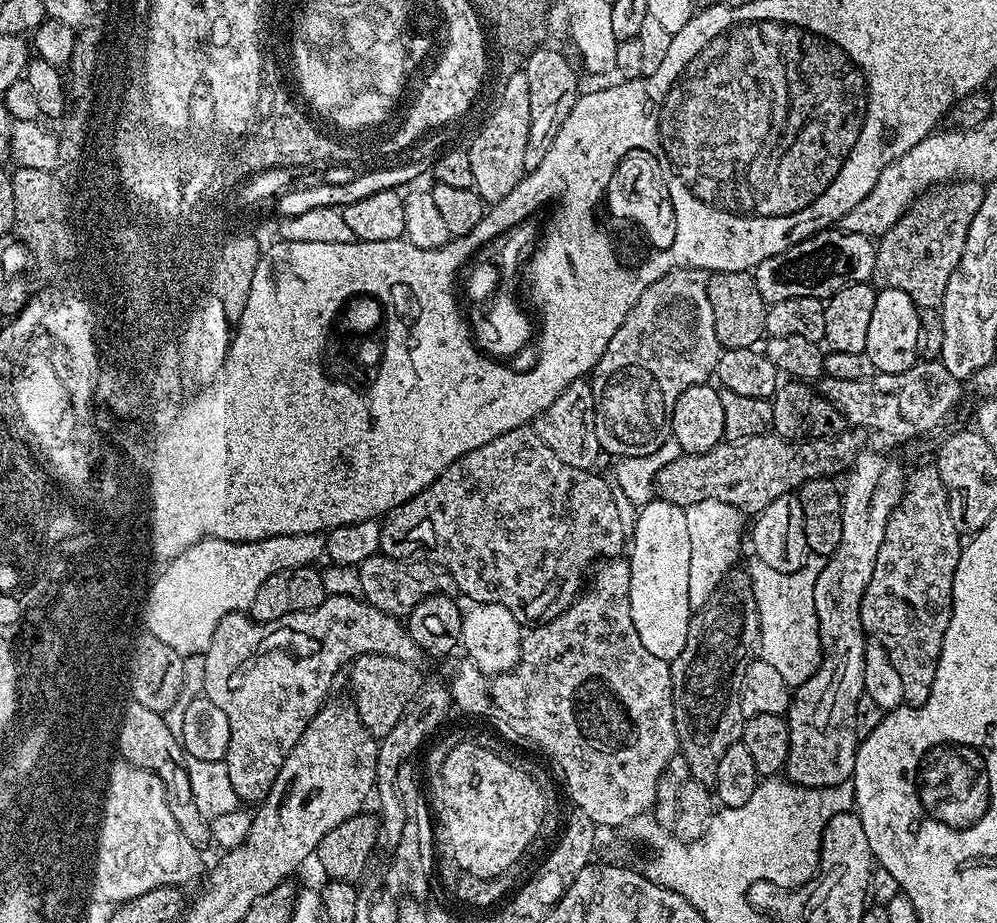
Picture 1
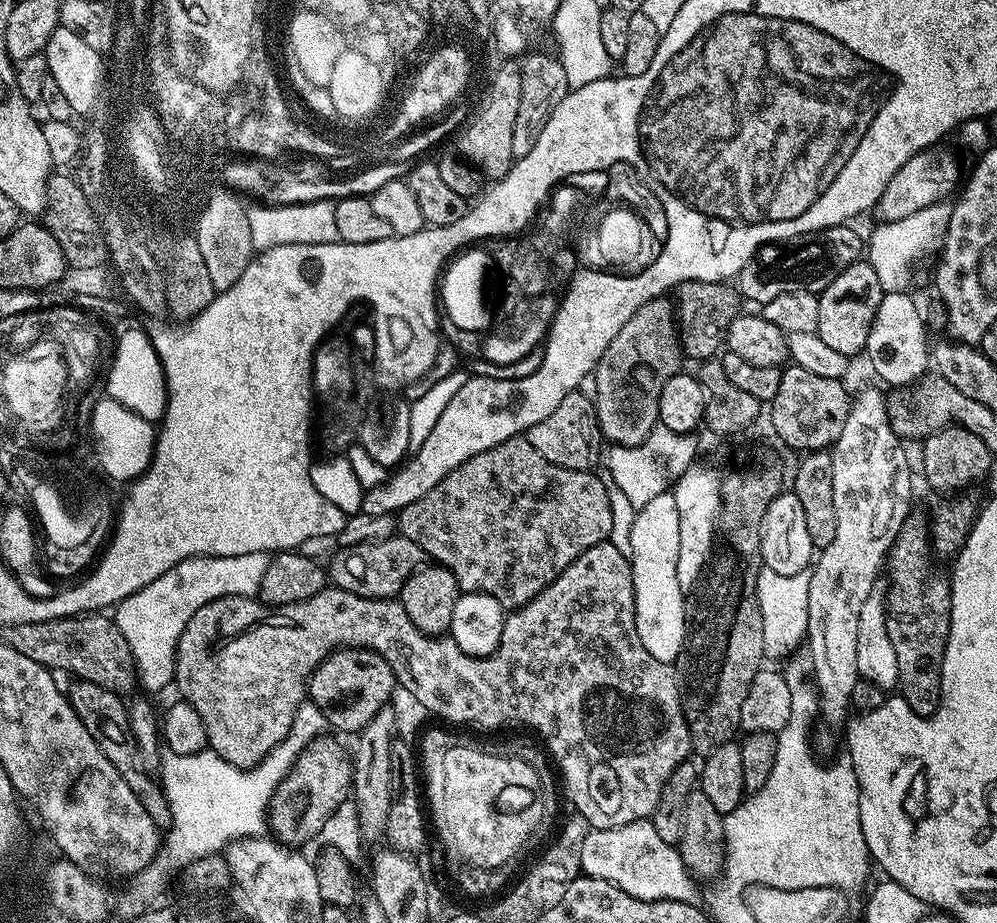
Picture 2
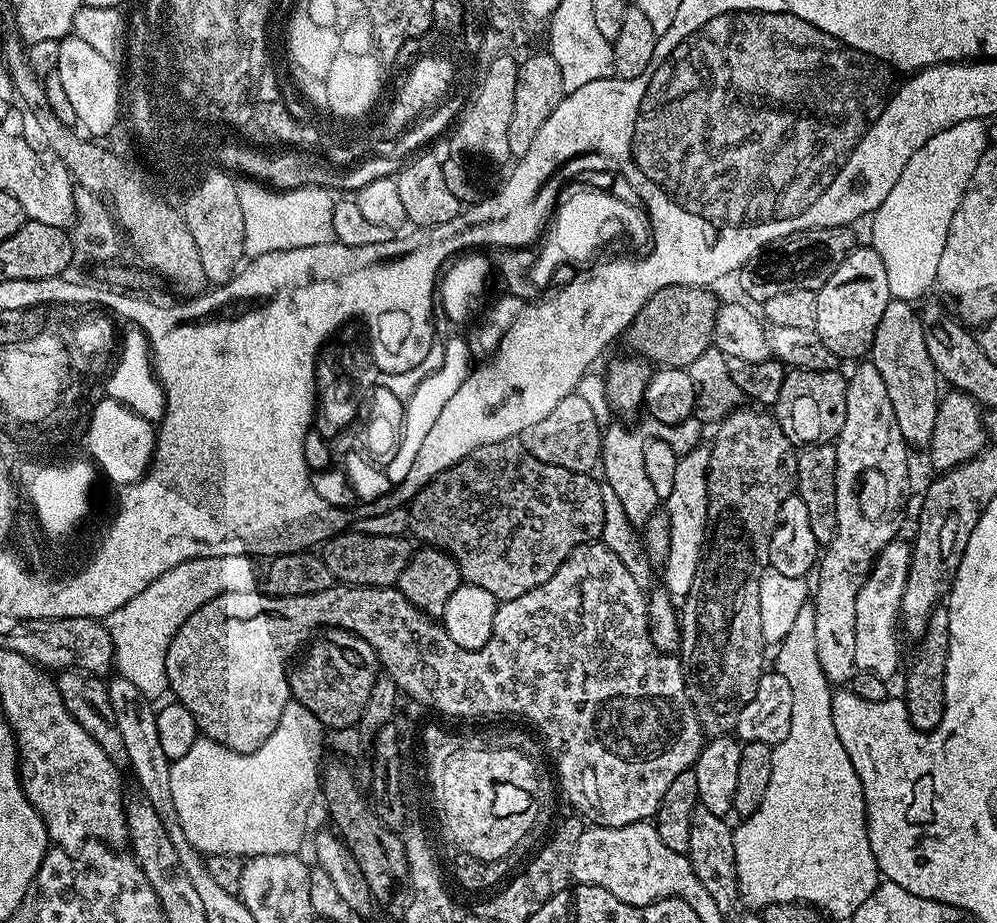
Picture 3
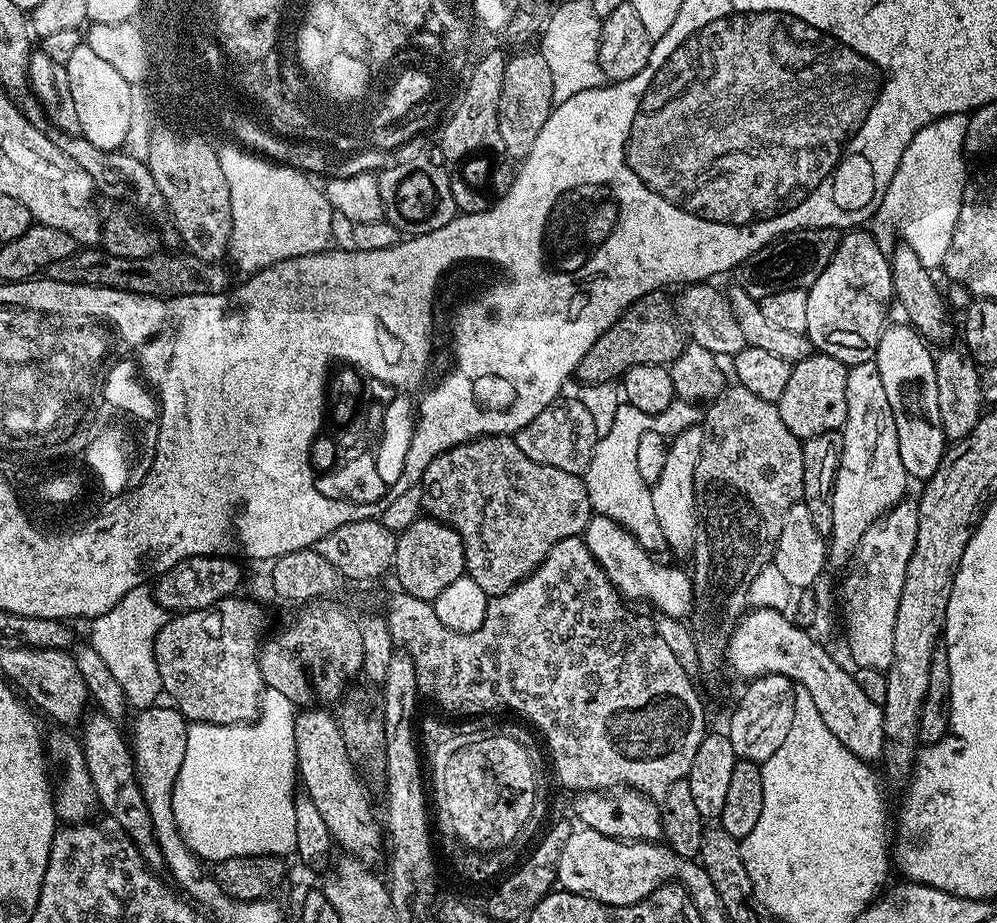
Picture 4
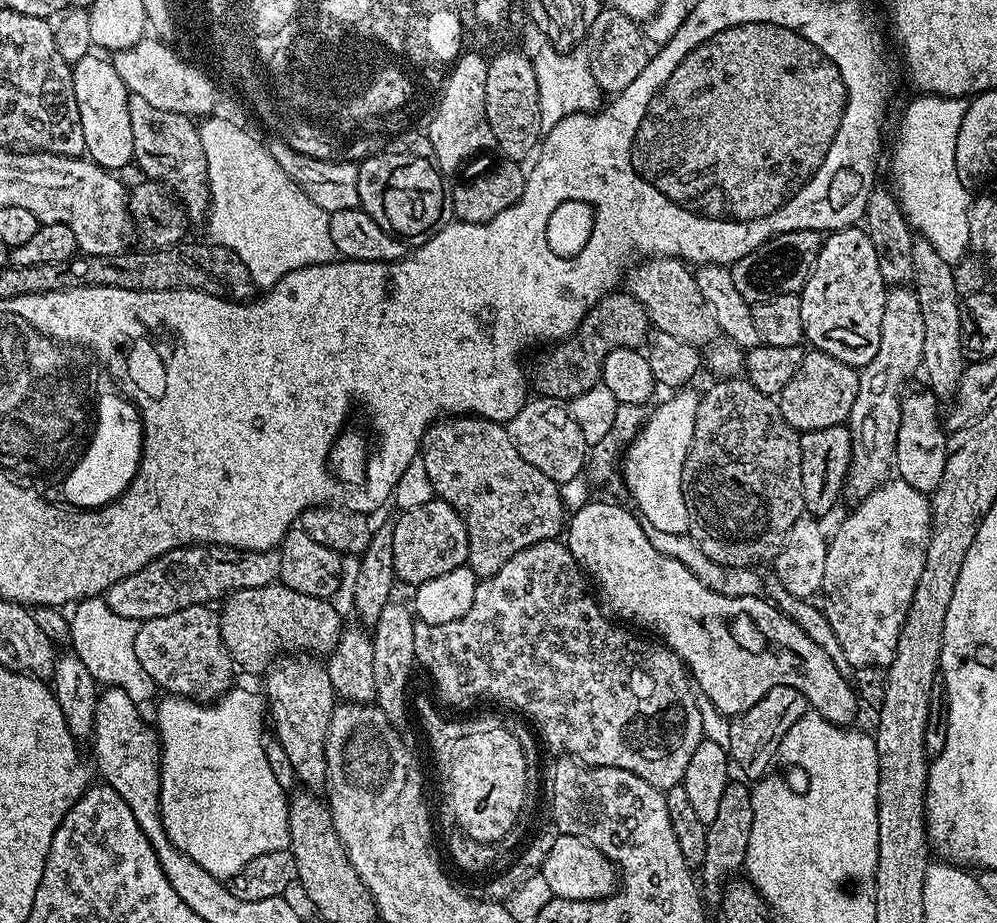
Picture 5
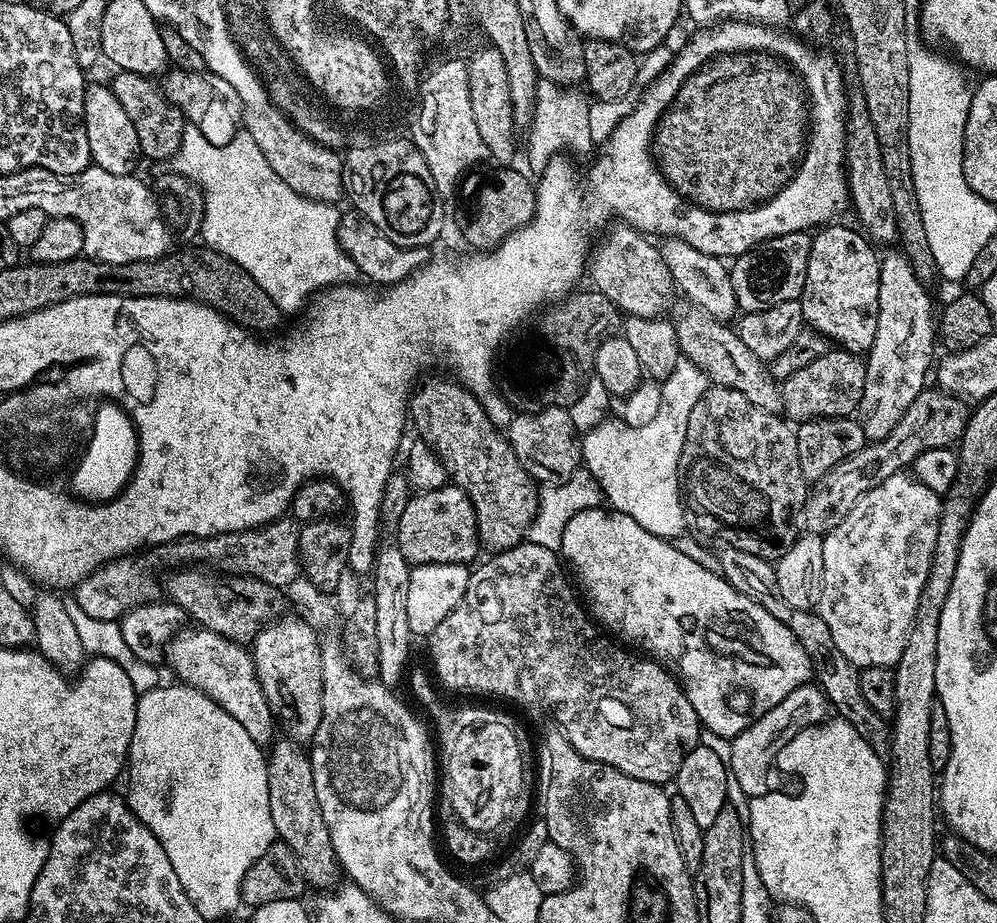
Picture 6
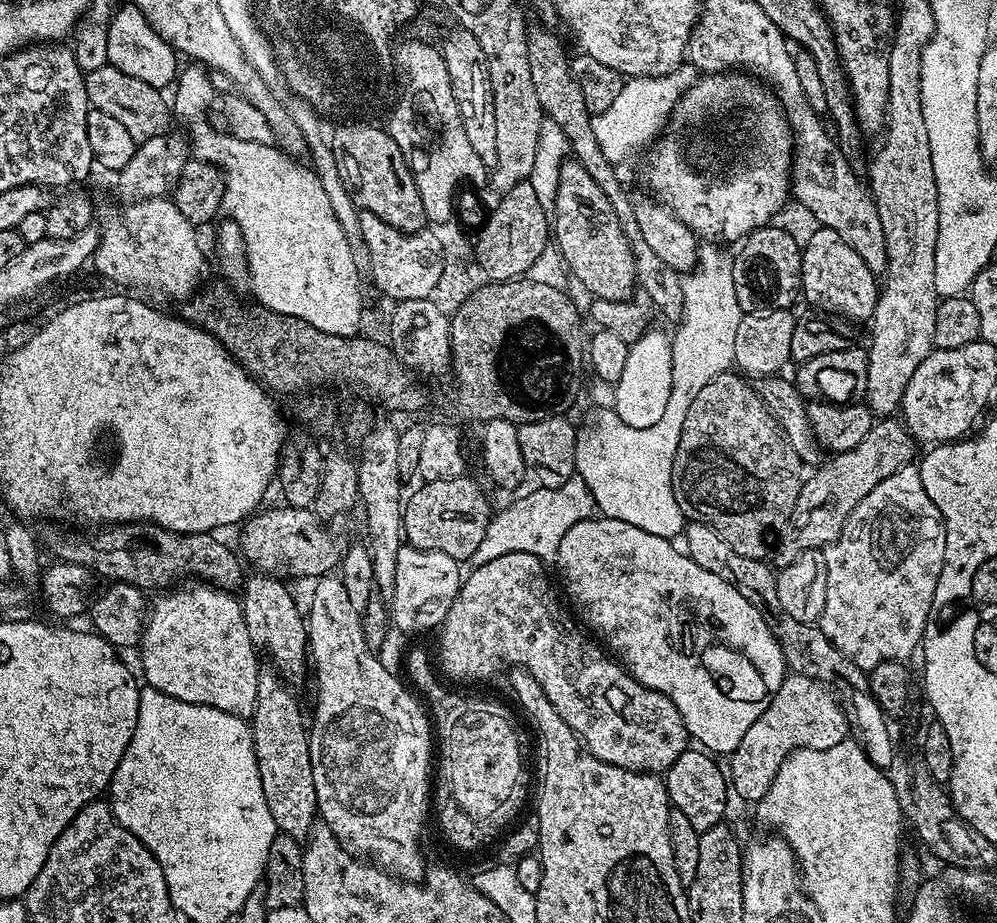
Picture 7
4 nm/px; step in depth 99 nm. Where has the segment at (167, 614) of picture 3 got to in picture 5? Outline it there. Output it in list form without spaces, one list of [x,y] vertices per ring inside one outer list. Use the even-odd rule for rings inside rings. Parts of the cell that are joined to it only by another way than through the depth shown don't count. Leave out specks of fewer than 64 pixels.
[[[104,598],[79,601],[71,609],[70,621],[71,649],[78,658],[82,658],[82,662],[86,662],[86,670],[90,670],[97,685],[120,688],[126,698],[130,698],[138,706],[144,706],[152,695],[157,695],[154,678],[150,678],[150,674],[142,670],[142,662],[138,662],[138,654],[134,652],[137,621],[124,618],[122,614],[114,614]]]

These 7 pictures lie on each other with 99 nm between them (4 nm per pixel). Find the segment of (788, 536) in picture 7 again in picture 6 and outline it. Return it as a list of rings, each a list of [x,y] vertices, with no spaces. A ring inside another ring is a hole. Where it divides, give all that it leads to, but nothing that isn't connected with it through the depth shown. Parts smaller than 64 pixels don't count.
[[[925,387],[886,438],[865,443],[862,450],[843,459],[815,483],[802,509],[805,529],[813,535],[832,532],[874,486],[915,465],[917,457],[926,450],[953,447],[963,436],[967,417],[968,408],[963,401],[939,387]]]

